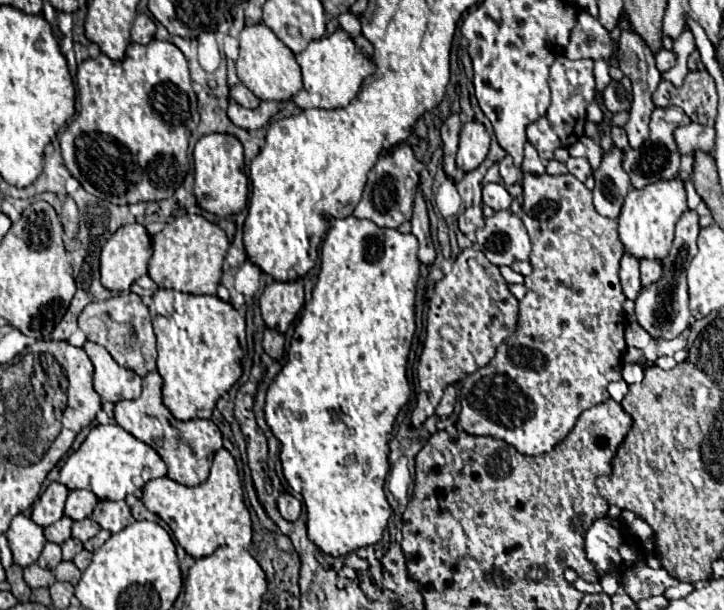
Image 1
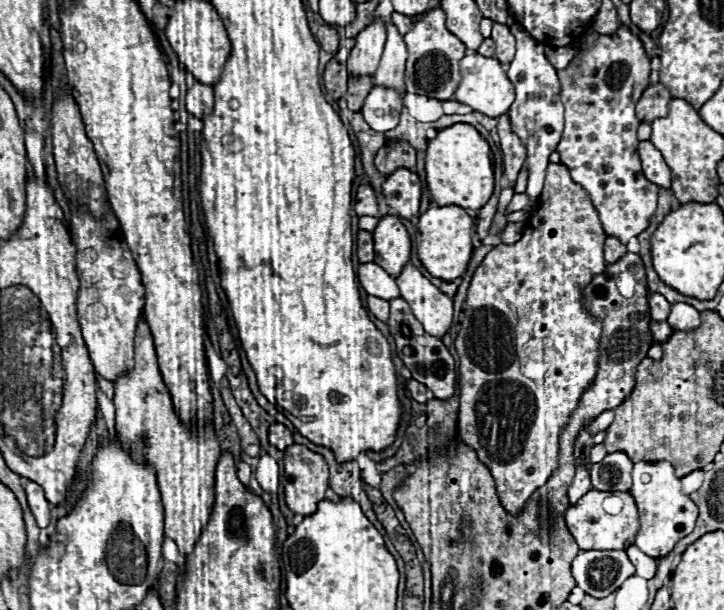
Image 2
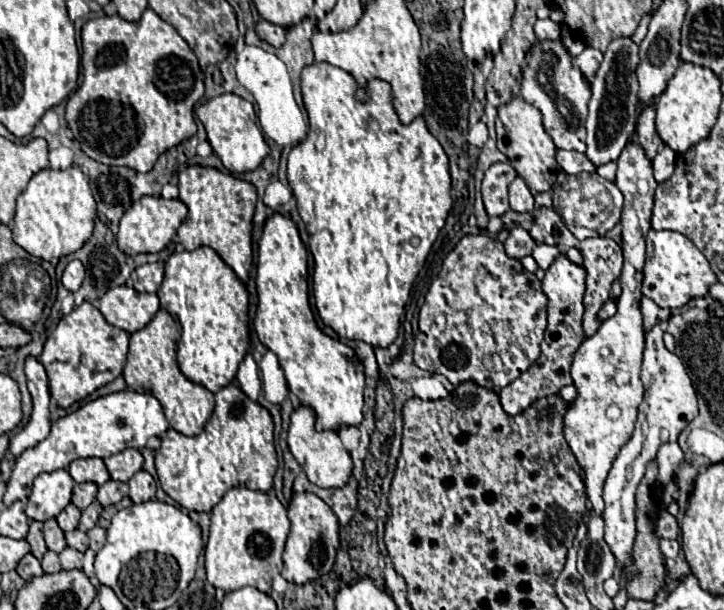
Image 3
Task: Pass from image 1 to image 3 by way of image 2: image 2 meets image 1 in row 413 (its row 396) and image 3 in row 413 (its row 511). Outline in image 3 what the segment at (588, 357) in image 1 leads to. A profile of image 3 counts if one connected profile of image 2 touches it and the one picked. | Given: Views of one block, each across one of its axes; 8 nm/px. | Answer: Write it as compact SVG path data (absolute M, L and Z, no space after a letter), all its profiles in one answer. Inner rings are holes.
M564 252L554 260L554 264L546 270L546 276L542 280L542 292L548 298L548 328L542 340L542 354L540 358L514 382L504 386L498 396L500 404L506 414L516 416L524 412L532 402L544 396L558 394L560 388L570 386L570 362L574 358L574 350L586 340L584 328L582 328L582 316L584 316L584 292L586 292L586 270L584 266L578 266L566 258Z

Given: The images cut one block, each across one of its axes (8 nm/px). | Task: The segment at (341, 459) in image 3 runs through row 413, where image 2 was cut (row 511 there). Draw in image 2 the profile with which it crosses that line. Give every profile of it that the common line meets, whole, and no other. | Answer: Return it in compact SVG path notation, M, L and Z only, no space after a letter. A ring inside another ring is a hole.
M292 444L284 450L284 496L294 514L308 516L316 510L318 500L324 498L328 488L328 466L316 452L310 452L304 444Z

